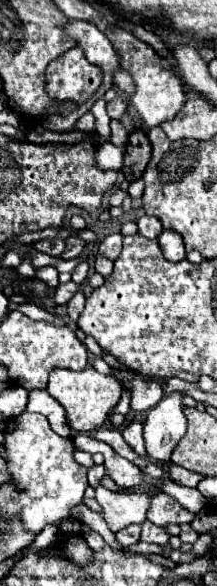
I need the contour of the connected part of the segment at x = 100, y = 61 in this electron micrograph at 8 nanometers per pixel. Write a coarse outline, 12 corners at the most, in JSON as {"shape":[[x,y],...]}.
{"shape":[[69,21],[65,33],[79,41],[89,63],[103,69],[105,85],[113,87],[121,69],[111,41],[93,23]]}

